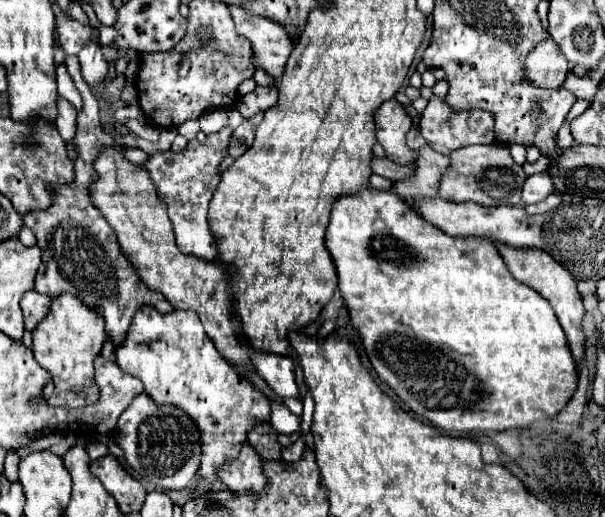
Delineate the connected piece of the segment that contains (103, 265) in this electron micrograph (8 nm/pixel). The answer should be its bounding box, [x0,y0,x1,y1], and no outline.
[22,55,174,347]

